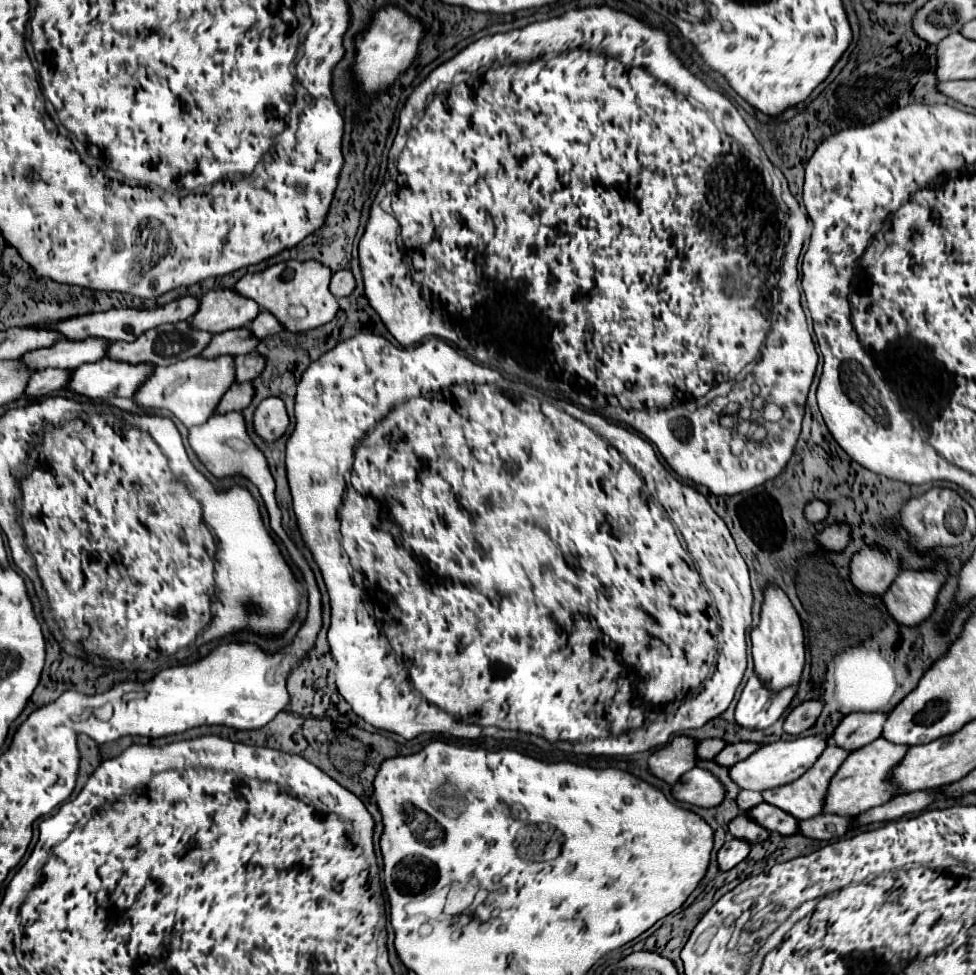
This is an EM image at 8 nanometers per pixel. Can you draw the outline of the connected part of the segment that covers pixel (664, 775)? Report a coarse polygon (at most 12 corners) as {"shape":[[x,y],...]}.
{"shape":[[677,735],[649,757],[655,777],[673,785],[697,765],[697,739]]}

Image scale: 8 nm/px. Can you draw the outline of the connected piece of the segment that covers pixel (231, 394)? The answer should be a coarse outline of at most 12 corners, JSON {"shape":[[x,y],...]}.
{"shape":[[233,383],[217,413],[243,411],[255,397],[251,383]]}

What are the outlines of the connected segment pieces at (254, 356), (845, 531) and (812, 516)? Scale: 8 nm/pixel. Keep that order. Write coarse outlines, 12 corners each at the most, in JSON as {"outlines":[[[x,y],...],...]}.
{"outlines":[[[261,353],[237,357],[237,381],[253,381],[265,369]],[[827,525],[819,543],[843,551],[851,543],[849,525]],[[815,499],[805,507],[805,517],[819,523],[829,515],[829,505]]]}

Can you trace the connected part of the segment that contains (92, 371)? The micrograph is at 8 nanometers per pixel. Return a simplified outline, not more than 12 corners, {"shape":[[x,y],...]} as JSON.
{"shape":[[101,359],[67,387],[89,399],[133,397],[155,365]]}

